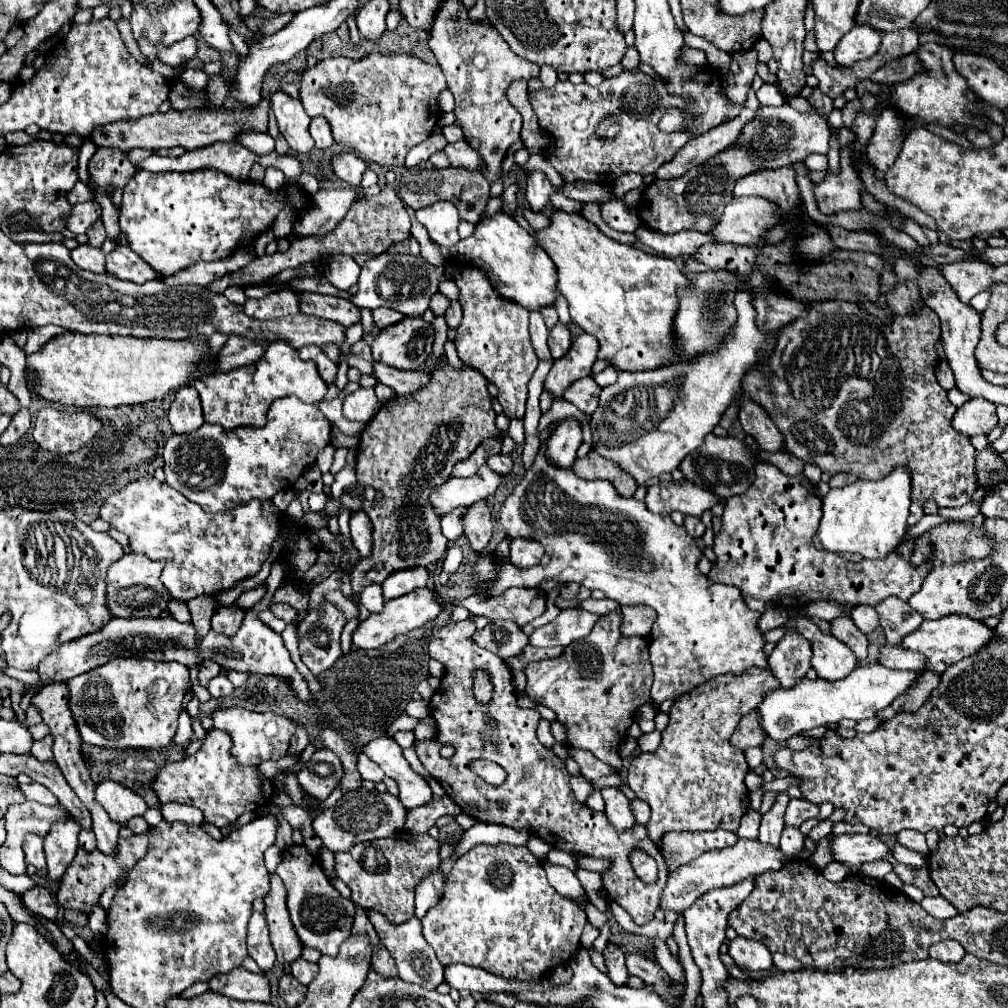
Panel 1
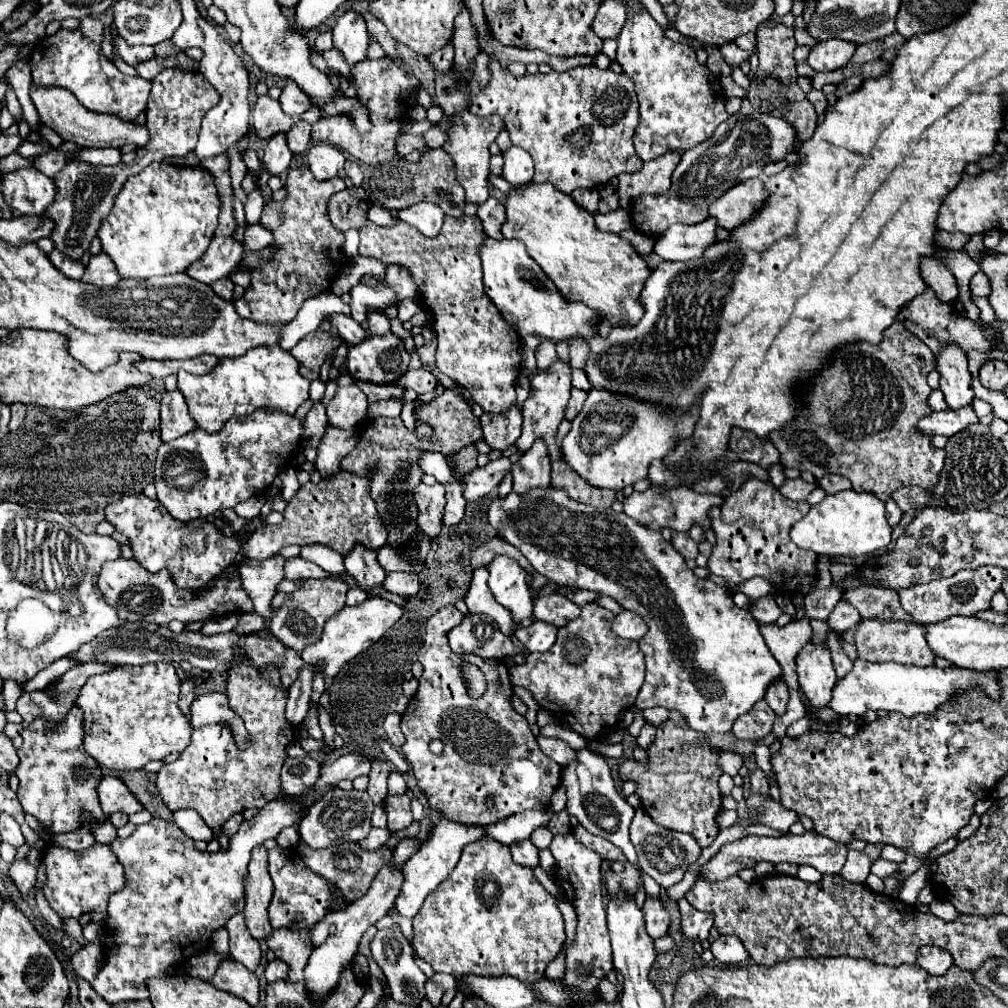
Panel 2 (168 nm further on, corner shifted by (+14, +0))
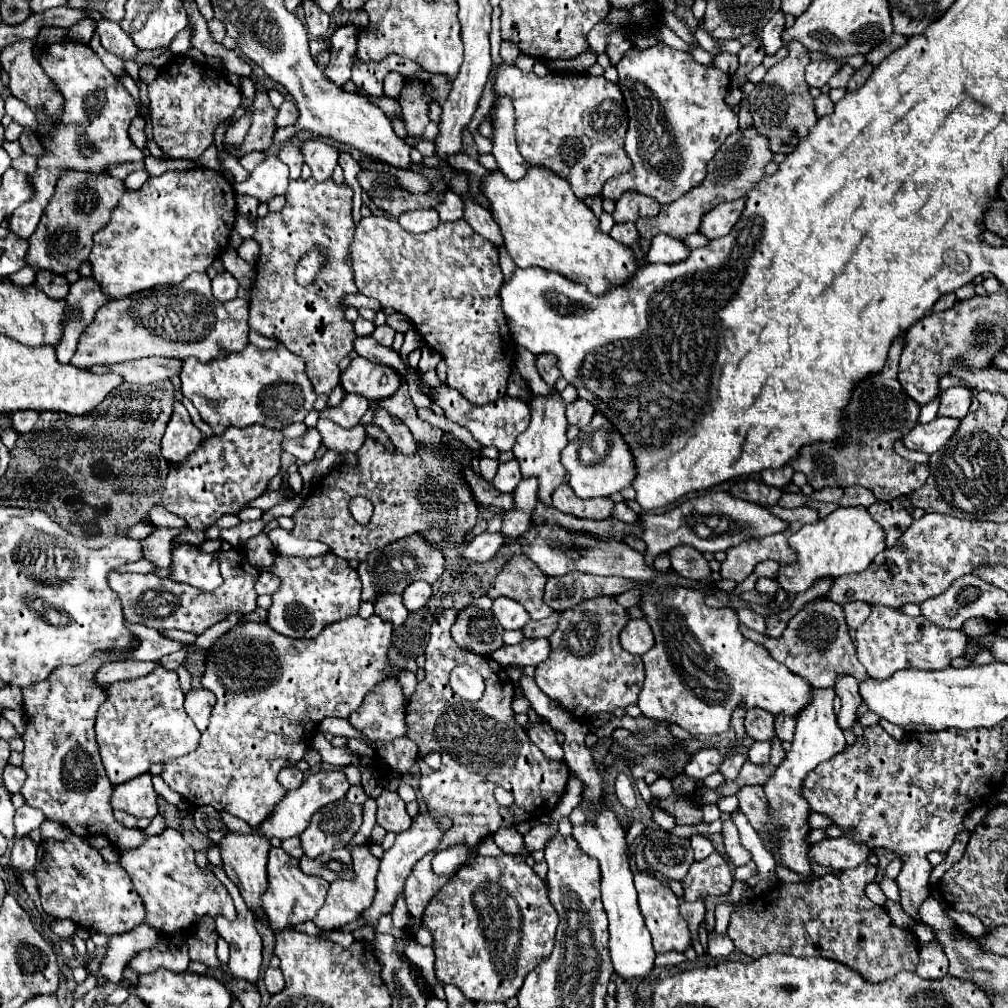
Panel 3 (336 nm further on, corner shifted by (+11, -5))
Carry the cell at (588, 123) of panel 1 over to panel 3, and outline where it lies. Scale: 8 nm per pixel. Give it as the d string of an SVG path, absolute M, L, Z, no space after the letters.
M500 63L494 75L494 97L508 97L512 101L516 117L516 143L528 165L546 167L566 179L578 199L600 195L604 183L610 177L628 173L632 169L632 161L624 151L624 137L630 119L618 83L612 83L602 75L596 77L590 73L548 73L546 77L536 77L534 73L522 73L516 65Z

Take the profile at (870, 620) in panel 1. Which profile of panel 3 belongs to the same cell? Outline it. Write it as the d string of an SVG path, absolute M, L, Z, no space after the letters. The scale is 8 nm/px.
M850 601L850 603L846 603L844 605L844 615L846 615L848 627L850 629L858 629L866 621L870 611L872 611L872 607L868 603L864 603L864 601Z

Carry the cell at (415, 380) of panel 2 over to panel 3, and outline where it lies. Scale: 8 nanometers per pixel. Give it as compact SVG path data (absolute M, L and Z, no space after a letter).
M440 385L440 387L432 387L430 399L444 409L444 415L450 421L466 427L480 445L496 447L498 451L510 451L514 447L518 435L524 433L530 423L528 403L520 401L520 399L512 399L508 395L504 395L504 399L498 399L496 403L488 403L484 407L472 407L472 403L468 403L464 397L460 397L458 391L452 391L450 387Z

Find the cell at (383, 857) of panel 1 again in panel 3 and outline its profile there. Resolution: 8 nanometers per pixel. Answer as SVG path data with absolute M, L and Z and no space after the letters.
M336 849L330 853L324 853L316 859L310 859L306 855L300 857L300 869L308 875L318 875L326 881L338 881L338 879L354 879L352 871L352 857L348 849Z

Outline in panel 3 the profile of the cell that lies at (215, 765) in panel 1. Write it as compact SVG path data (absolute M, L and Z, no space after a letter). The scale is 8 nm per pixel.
M358 615L350 617L350 619L344 619L344 621L336 621L332 625L328 625L316 639L290 639L290 637L284 637L276 631L272 631L266 623L246 623L242 627L232 627L224 637L220 637L212 649L208 649L208 659L206 659L206 673L202 677L202 685L206 689L210 689L214 695L216 695L216 707L212 709L212 717L210 717L210 725L208 729L202 733L202 739L200 739L200 745L198 749L192 753L192 755L186 755L184 759L176 759L172 763L166 763L164 765L164 771L162 771L162 779L166 781L166 785L176 791L178 795L182 795L182 799L190 805L190 807L202 807L202 805L212 805L216 811L226 811L226 813L232 813L240 819L244 819L246 823L250 823L250 827L258 827L258 823L262 823L268 813L274 809L274 805L286 795L284 787L276 781L276 775L284 769L284 767L294 767L306 753L306 745L312 741L314 737L314 731L318 729L320 721L324 717L344 717L348 719L352 711L356 711L366 693L390 671L386 671L388 663L386 663L386 651L388 651L388 645L390 645L390 639L392 639L392 623L384 621L380 615L372 615L368 619L362 619Z

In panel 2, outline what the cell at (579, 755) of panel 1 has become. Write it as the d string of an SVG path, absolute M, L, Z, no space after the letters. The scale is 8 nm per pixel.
M537 736L537 744L539 744L539 748L551 758L551 760L555 760L557 764L561 764L561 766L565 766L567 762L571 762L573 760L573 756L575 756L575 750L573 748L569 748L563 740L559 740L559 738L547 738L547 736Z

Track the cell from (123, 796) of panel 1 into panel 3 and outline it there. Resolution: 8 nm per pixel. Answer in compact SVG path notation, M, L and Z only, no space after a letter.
M140 775L130 779L122 785L116 785L112 791L112 809L126 811L134 817L148 817L152 819L158 813L156 805L156 791L152 787L150 775Z

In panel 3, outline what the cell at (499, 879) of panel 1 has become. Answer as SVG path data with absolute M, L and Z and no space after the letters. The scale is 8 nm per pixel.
M500 855L500 857L476 857L476 859L470 859L464 867L460 867L460 871L446 883L446 887L442 887L432 899L430 903L426 905L426 911L422 915L422 925L432 933L434 937L434 943L432 943L432 949L434 949L434 955L436 955L436 977L446 985L456 985L464 995L466 999L470 1001L498 1001L498 1003L504 1003L506 999L510 997L516 997L522 983L524 983L524 977L534 971L546 957L550 957L552 949L554 949L554 937L556 937L556 927L560 923L560 917L548 897L548 889L546 885L542 883L542 879L532 871L532 867L528 867L522 859L512 859L512 855Z

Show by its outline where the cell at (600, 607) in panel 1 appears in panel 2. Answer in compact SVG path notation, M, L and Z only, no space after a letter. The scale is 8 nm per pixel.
M543 594L535 600L535 618L543 622L551 622L553 626L565 626L565 622L577 618L581 614L579 606L561 594Z

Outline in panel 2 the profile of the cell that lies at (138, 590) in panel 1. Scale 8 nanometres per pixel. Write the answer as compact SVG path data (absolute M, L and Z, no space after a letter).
M113 560L105 562L97 586L101 588L105 600L109 606L113 606L119 612L119 618L135 622L153 622L153 624L169 624L171 620L179 620L183 624L197 622L197 620L209 620L209 618L221 618L233 612L251 612L253 602L247 596L247 592L241 586L241 576L229 580L229 570L225 570L225 582L217 582L217 586L205 588L205 594L197 594L197 590L181 590L173 578L169 578L167 570L161 570L157 574L151 574L145 570L137 560Z

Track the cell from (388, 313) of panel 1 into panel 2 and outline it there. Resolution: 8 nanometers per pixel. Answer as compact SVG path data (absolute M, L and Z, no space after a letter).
M371 312L367 316L367 324L369 324L369 334L373 336L383 336L391 330L391 324L389 324L389 318L381 312Z

